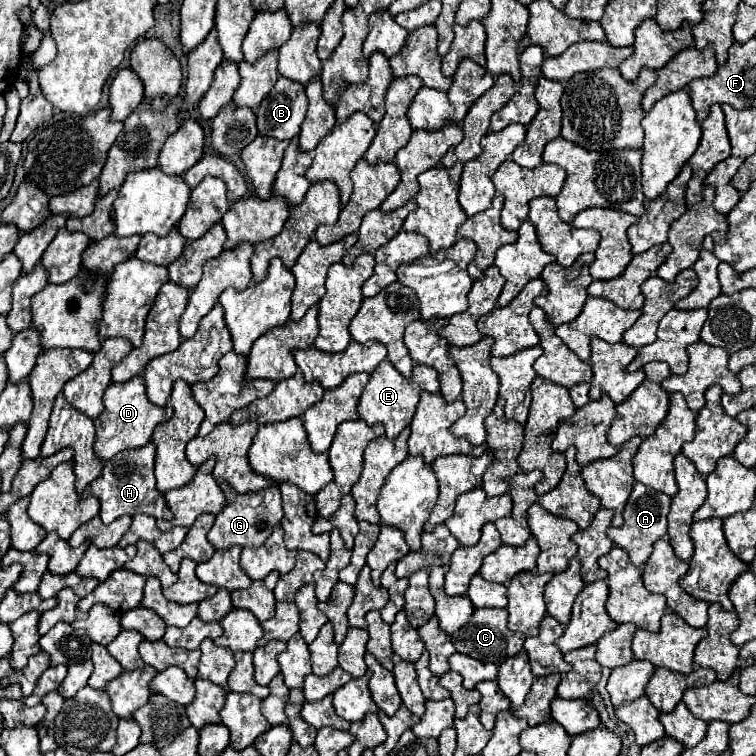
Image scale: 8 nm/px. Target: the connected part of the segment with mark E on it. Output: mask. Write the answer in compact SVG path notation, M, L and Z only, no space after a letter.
M383 360L377 370L371 374L365 390L363 390L363 396L359 400L359 416L361 420L365 420L367 424L383 424L385 426L385 436L389 440L397 438L401 434L401 430L405 426L409 426L413 414L415 414L415 408L417 408L417 402L419 402L419 396L423 390L427 392L433 392L437 394L441 388L439 384L439 378L437 378L437 372L429 366L415 366L413 368L413 376L411 378L403 378L387 360Z

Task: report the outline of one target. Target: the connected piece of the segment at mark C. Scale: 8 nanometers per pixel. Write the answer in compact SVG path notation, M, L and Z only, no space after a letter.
M481 608L473 612L473 618L457 632L451 636L451 642L457 652L467 654L471 658L477 658L481 662L493 662L501 664L511 656L517 656L523 650L523 640L519 632L511 632L507 628L507 610L505 608Z

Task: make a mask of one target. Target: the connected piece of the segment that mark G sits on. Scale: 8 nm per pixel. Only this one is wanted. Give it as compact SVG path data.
M217 480L219 488L223 490L227 504L221 514L217 514L213 528L209 530L207 538L213 544L215 550L229 550L233 546L253 546L259 548L263 542L271 536L273 528L281 524L283 518L283 508L281 508L281 492L279 486L267 486L261 492L251 492L251 494L235 494L233 488L225 480Z

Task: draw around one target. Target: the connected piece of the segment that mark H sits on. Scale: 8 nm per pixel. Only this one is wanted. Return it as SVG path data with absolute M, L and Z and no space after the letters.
M149 442L145 448L137 448L137 452L123 452L121 456L113 456L103 464L101 476L79 496L95 496L101 502L101 520L103 524L113 522L123 514L149 514L153 518L171 520L171 512L167 510L165 496L155 488L155 474L153 474L153 460L155 460L155 446Z

